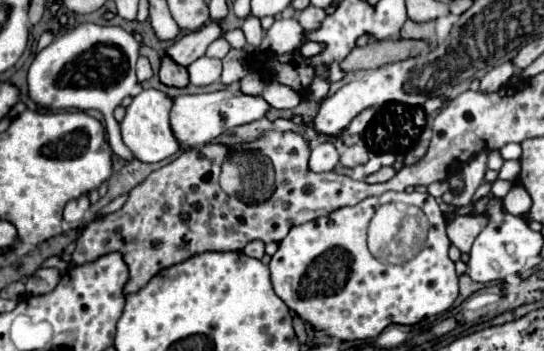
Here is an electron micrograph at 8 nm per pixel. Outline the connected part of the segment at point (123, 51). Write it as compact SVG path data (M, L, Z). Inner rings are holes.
M83 23L67 33L53 39L49 47L35 55L27 83L31 99L39 105L51 109L97 109L105 115L107 131L109 131L109 145L113 153L121 159L131 161L133 153L125 147L119 133L119 123L113 119L115 107L129 95L137 95L141 91L139 81L135 77L135 61L139 57L137 41L133 35L123 31L121 27L113 25L93 25Z

